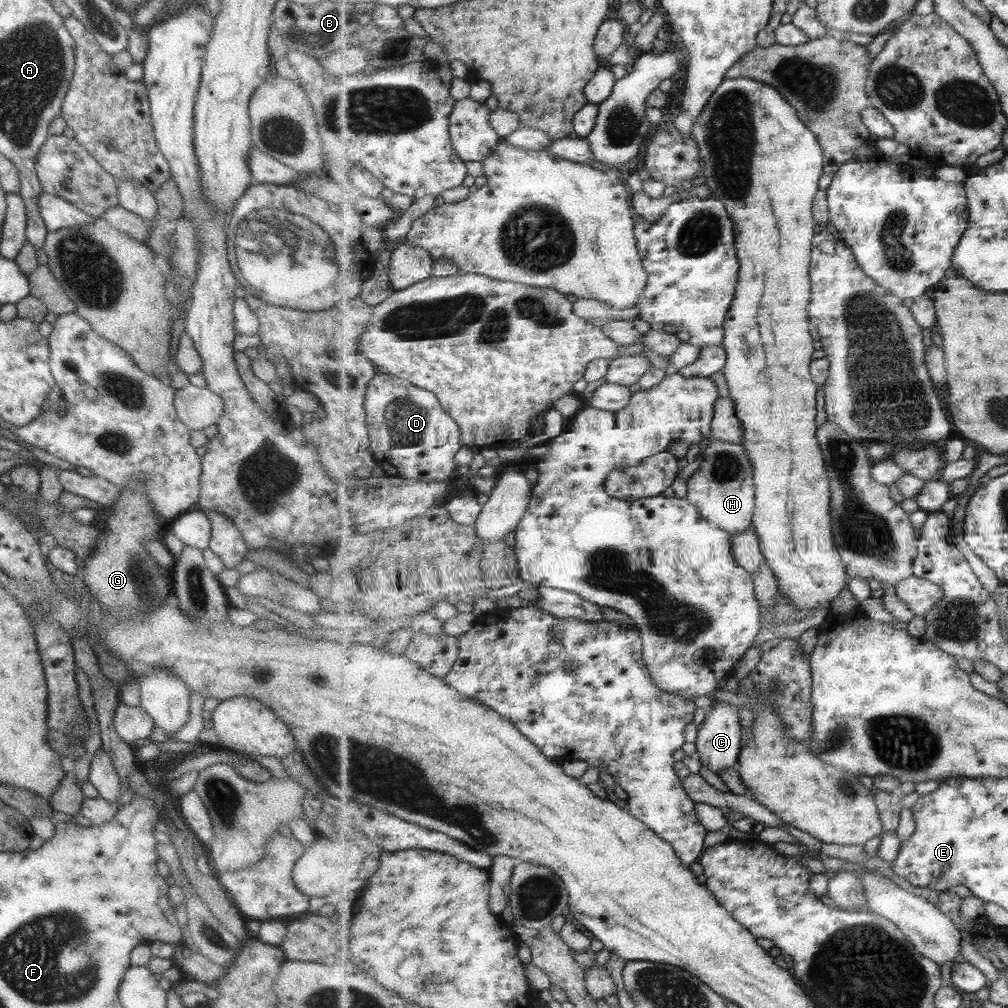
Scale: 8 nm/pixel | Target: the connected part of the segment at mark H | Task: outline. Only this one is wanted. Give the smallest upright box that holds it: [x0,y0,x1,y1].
[686,440,756,535]

